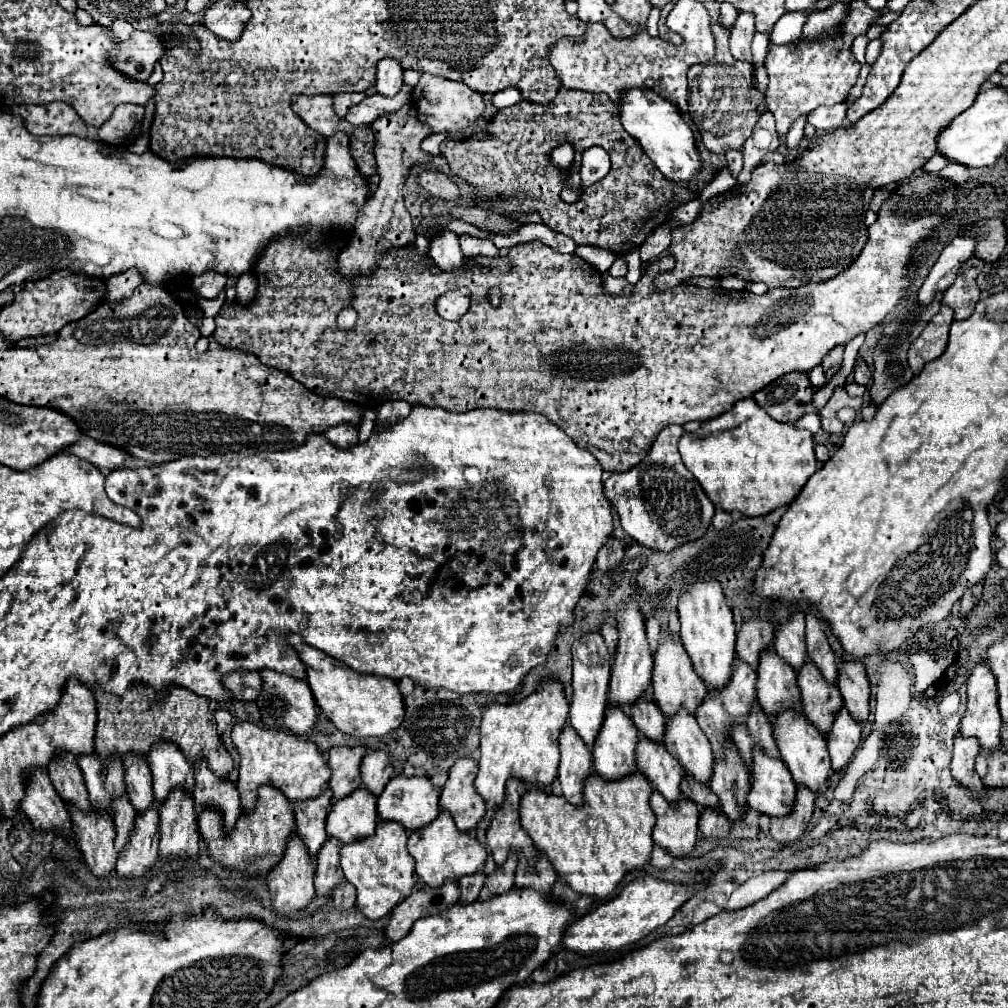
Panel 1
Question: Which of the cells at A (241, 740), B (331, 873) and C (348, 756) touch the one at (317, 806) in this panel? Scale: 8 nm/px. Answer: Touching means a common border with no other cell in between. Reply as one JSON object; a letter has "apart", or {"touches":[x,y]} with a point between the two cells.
{"A":{"touches":[312,797]},"B":{"touches":[321,847]},"C":{"touches":[331,794]}}

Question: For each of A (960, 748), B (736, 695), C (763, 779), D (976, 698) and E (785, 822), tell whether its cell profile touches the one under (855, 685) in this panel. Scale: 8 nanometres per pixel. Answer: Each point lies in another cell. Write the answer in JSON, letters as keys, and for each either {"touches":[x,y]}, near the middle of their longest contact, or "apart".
{"A":"apart","B":"apart","C":"apart","D":"apart","E":"apart"}

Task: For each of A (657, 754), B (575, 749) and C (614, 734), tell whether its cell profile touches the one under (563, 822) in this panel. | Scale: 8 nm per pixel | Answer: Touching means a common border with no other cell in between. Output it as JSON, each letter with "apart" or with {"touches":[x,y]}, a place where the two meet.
{"A":{"touches":[645,777]},"B":{"touches":[582,793]},"C":{"touches":[613,779]}}

